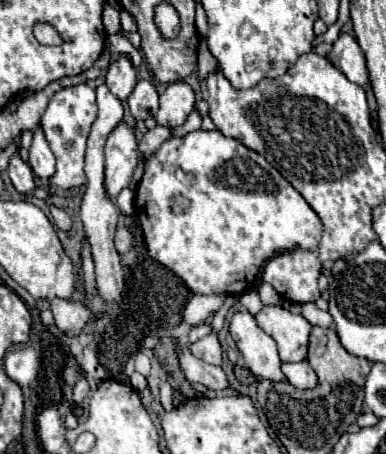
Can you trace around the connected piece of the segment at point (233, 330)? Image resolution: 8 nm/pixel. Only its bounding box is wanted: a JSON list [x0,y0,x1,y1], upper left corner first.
[230,313,288,381]

